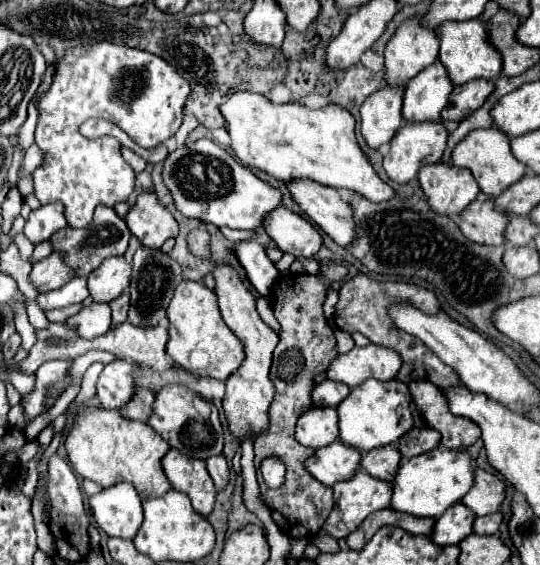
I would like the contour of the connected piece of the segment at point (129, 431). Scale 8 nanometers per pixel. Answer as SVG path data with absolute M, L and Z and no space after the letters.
M85 409L71 427L65 447L75 471L83 479L95 481L103 489L127 481L135 485L141 499L161 497L161 493L171 489L171 483L161 467L161 459L169 451L169 445L155 433L151 425L129 421L119 411Z

